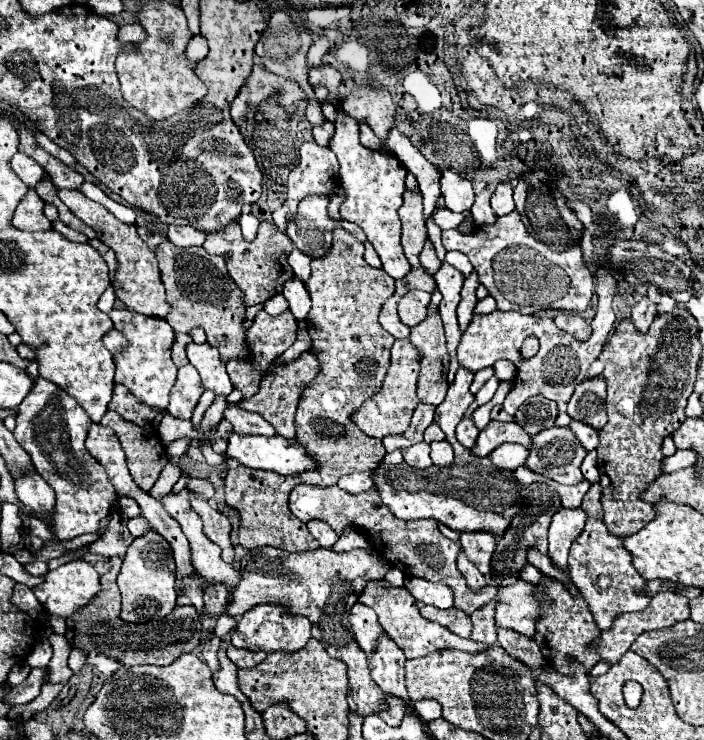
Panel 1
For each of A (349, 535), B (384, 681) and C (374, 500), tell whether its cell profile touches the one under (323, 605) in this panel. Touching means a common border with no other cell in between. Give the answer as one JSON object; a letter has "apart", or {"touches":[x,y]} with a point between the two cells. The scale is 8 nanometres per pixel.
{"A":{"touches":[350,549]},"B":{"touches":[379,686]},"C":{"touches":[382,556]}}

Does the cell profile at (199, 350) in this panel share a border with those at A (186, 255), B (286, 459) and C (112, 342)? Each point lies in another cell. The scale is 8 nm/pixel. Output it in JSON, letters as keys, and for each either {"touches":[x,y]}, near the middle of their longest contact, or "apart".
{"A":{"touches":[216,350]},"B":"apart","C":"apart"}

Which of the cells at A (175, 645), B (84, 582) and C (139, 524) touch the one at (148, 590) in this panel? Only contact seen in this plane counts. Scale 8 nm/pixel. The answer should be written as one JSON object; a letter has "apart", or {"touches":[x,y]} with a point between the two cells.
{"A":{"touches":[120,604]},"B":"apart","C":{"touches":[143,534]}}

